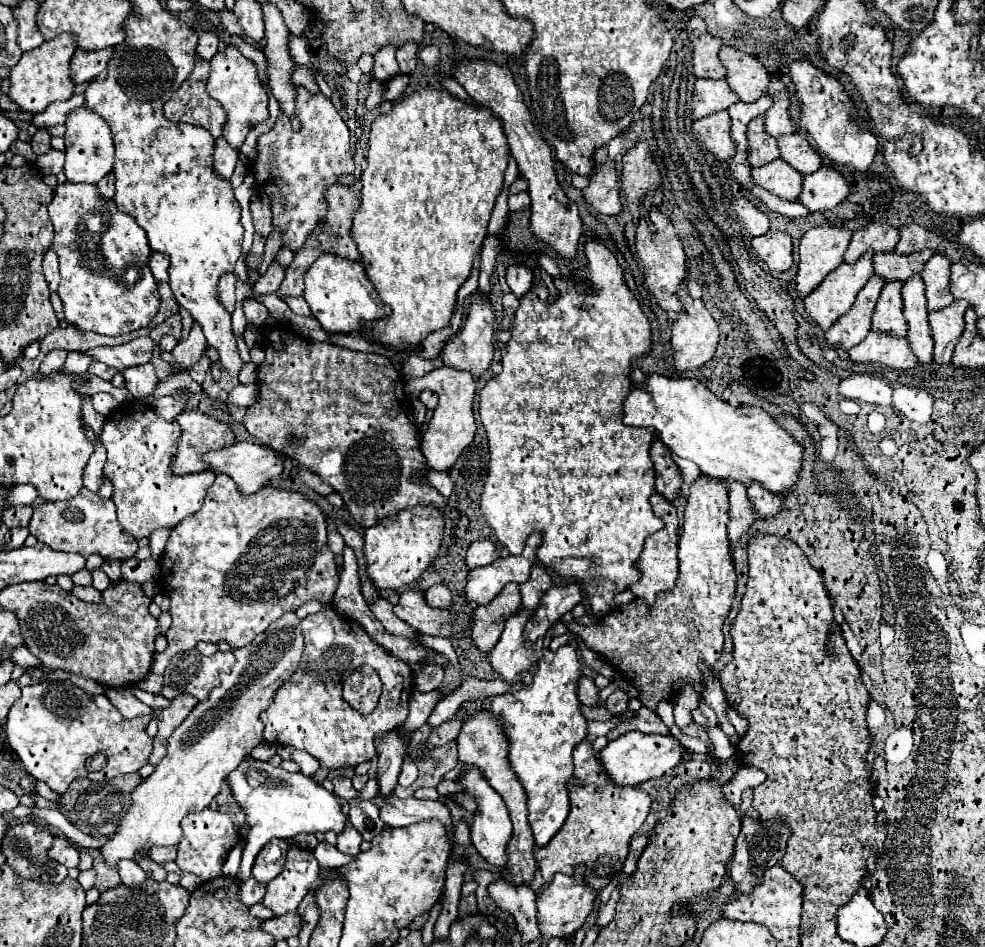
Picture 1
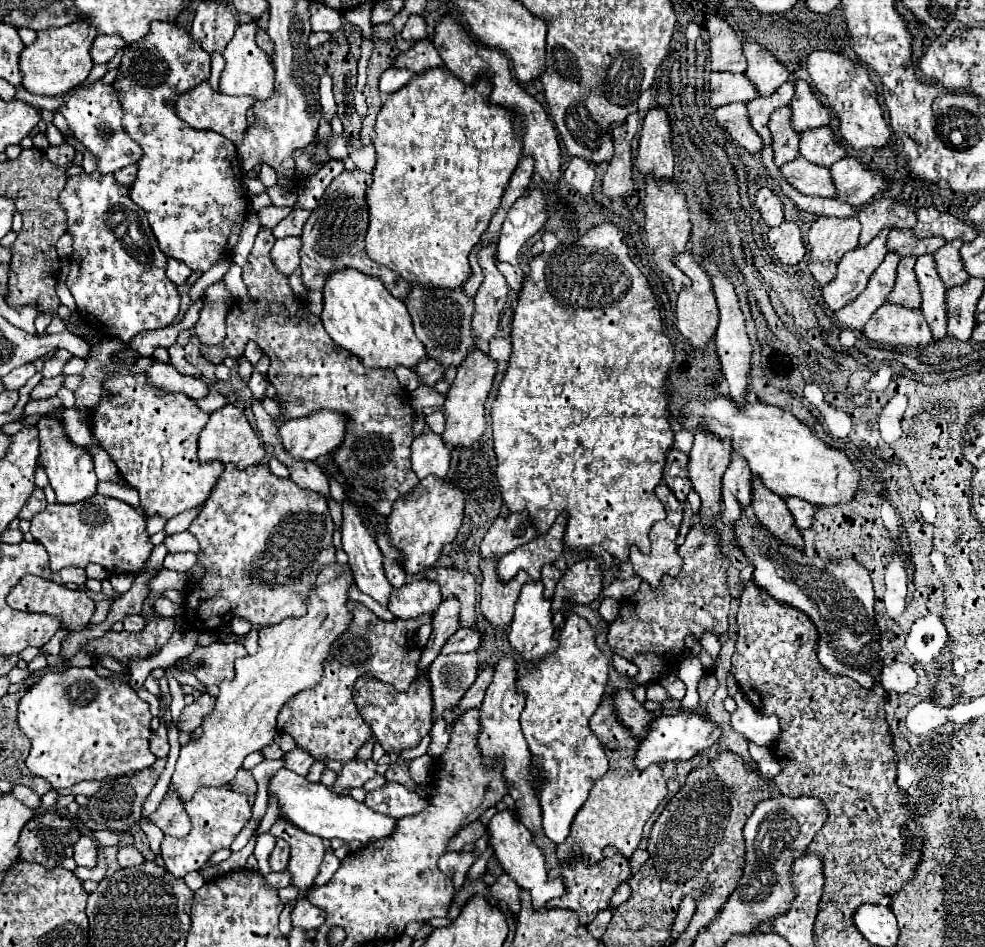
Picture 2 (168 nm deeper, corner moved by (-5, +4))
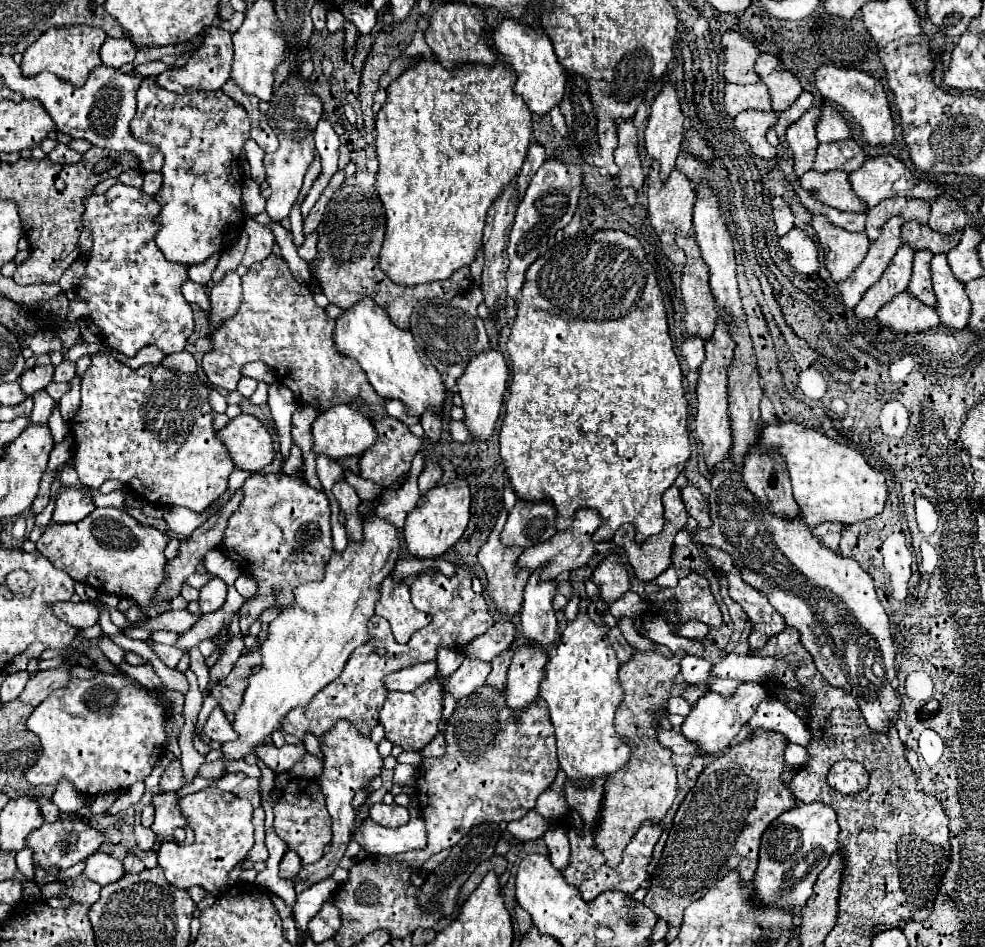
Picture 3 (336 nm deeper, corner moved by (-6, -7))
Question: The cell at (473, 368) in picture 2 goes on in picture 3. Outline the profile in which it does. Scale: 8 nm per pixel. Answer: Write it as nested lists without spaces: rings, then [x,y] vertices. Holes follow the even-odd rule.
[[[486,349],[482,355],[472,359],[472,363],[468,363],[464,375],[458,379],[458,393],[462,397],[462,409],[464,409],[464,425],[468,427],[470,437],[476,443],[486,441],[494,431],[494,423],[500,415],[508,377],[510,375],[508,375],[508,365],[504,355],[496,349]]]

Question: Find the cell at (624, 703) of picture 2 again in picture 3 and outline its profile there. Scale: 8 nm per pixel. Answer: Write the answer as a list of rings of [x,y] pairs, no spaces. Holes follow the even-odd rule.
[[[660,729],[656,731],[656,741],[664,747],[668,747],[672,753],[682,753],[682,755],[690,755],[690,757],[696,757],[700,755],[696,745],[694,743],[688,743],[680,733],[676,731],[666,731],[666,729]]]

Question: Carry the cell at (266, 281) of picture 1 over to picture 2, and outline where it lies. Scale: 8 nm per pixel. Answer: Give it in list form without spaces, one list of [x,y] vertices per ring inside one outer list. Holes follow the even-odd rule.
[[[289,236],[289,238],[277,240],[273,250],[271,250],[273,264],[283,274],[289,276],[299,266],[299,248],[301,248],[301,238],[299,236]]]

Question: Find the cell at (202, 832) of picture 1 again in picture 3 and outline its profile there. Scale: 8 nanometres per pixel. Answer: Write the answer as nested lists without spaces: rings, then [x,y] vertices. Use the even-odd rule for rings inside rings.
[[[212,785],[202,791],[180,797],[180,811],[184,811],[184,817],[192,825],[194,843],[162,843],[158,851],[158,863],[164,869],[166,879],[176,889],[190,889],[192,885],[200,885],[206,891],[218,895],[218,889],[232,885],[228,873],[236,863],[246,857],[246,853],[254,845],[252,803]]]

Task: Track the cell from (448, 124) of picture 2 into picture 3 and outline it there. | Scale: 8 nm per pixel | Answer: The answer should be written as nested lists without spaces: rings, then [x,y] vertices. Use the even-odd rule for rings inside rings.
[[[418,61],[410,69],[406,69],[396,81],[388,87],[388,101],[376,115],[376,155],[380,161],[380,169],[376,173],[376,193],[380,195],[380,201],[386,211],[386,233],[384,243],[380,249],[380,269],[396,283],[400,285],[422,285],[428,281],[442,281],[450,279],[454,271],[458,271],[464,265],[472,265],[476,259],[478,249],[482,247],[482,229],[486,223],[486,211],[490,205],[504,193],[504,187],[518,175],[518,169],[524,163],[526,151],[530,147],[532,137],[532,117],[530,109],[522,101],[520,95],[514,93],[514,81],[516,75],[512,69],[498,63],[496,67],[484,67],[484,65],[464,65],[456,69],[444,69],[438,61]]]

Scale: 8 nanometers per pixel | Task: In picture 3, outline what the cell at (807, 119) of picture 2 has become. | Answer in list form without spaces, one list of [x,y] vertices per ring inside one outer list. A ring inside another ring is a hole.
[[[830,105],[820,107],[820,119],[816,123],[816,137],[820,143],[832,143],[842,141],[850,137],[850,129],[844,121],[844,117]]]

